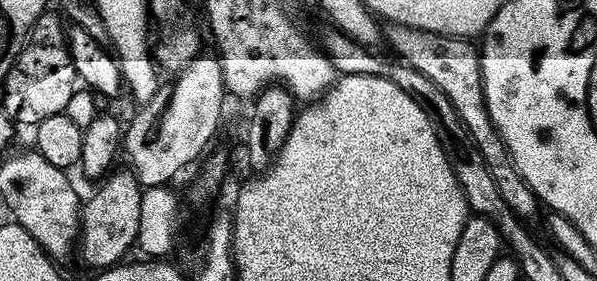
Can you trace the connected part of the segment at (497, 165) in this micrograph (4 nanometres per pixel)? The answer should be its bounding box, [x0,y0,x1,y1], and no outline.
[385,24,541,220]

